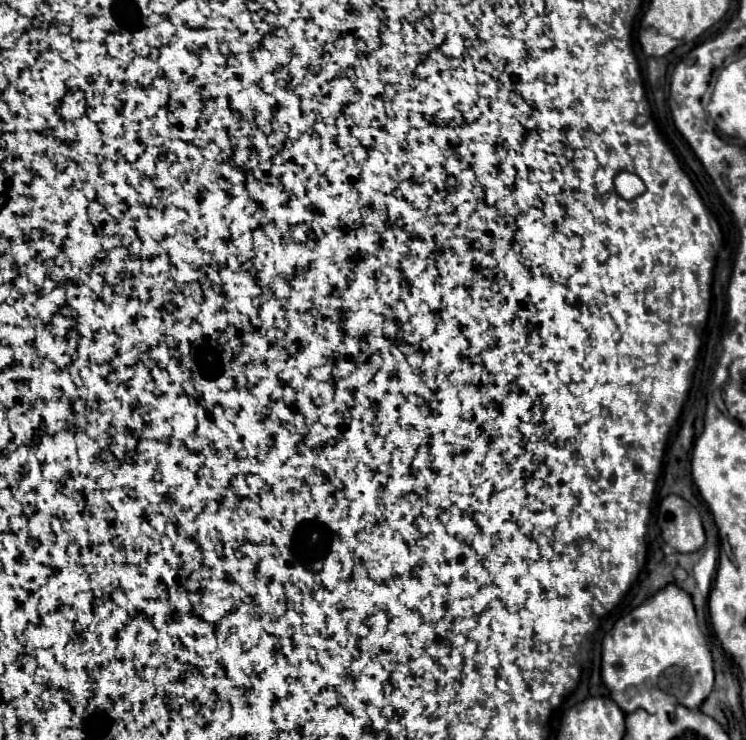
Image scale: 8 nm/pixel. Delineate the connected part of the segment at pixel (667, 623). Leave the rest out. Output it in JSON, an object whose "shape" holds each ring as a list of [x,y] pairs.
{"shape":[[[671,583],[653,597],[649,597],[639,607],[635,607],[631,613],[619,617],[613,629],[603,639],[601,677],[611,693],[611,699],[625,713],[645,709],[649,713],[665,711],[673,715],[677,705],[683,705],[687,709],[699,709],[713,689],[713,659],[711,651],[705,645],[705,635],[697,625],[691,597],[683,589]]]}

